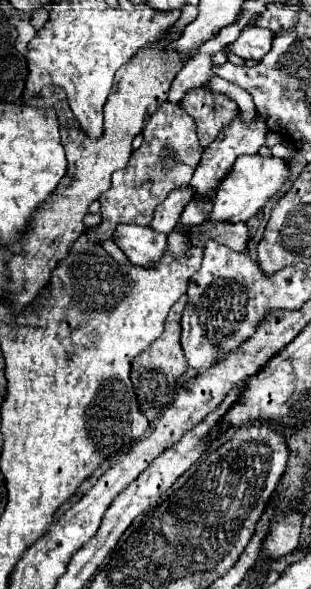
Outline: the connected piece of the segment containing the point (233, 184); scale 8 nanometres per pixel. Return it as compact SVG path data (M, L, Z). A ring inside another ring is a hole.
M241 155L231 173L219 185L217 195L213 199L213 211L209 213L209 221L249 221L257 215L289 181L289 163L279 157L261 157L261 155Z

